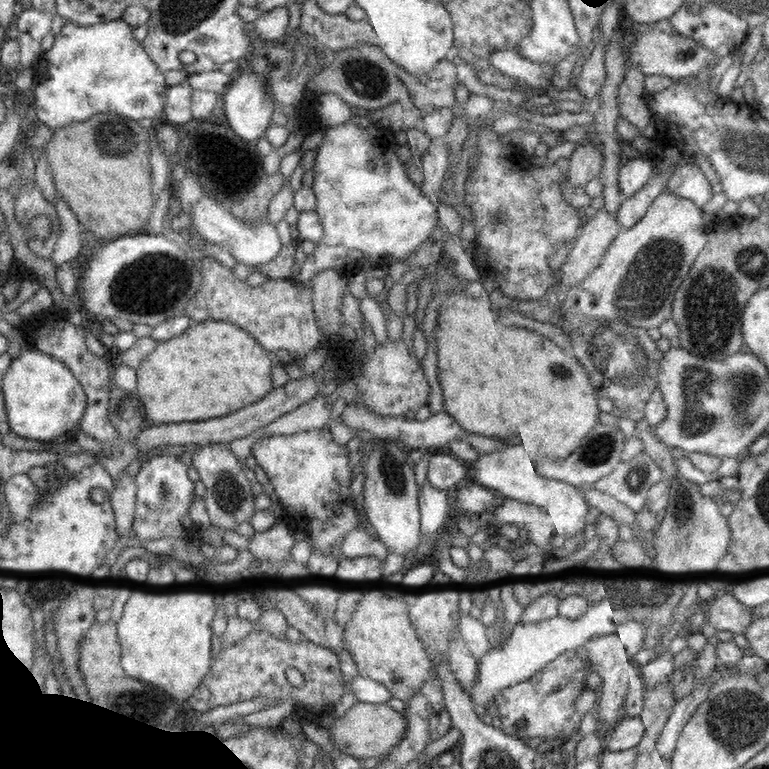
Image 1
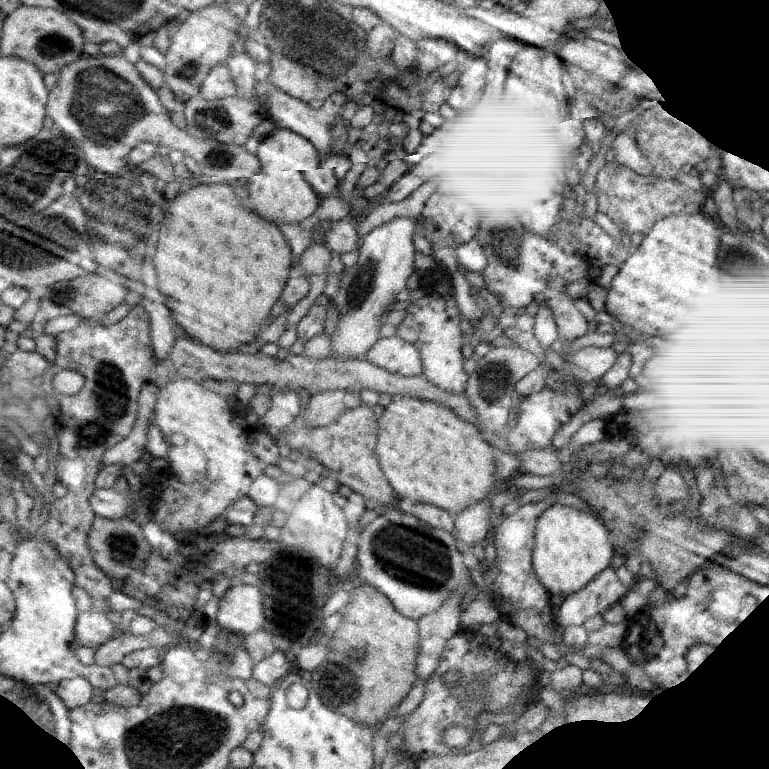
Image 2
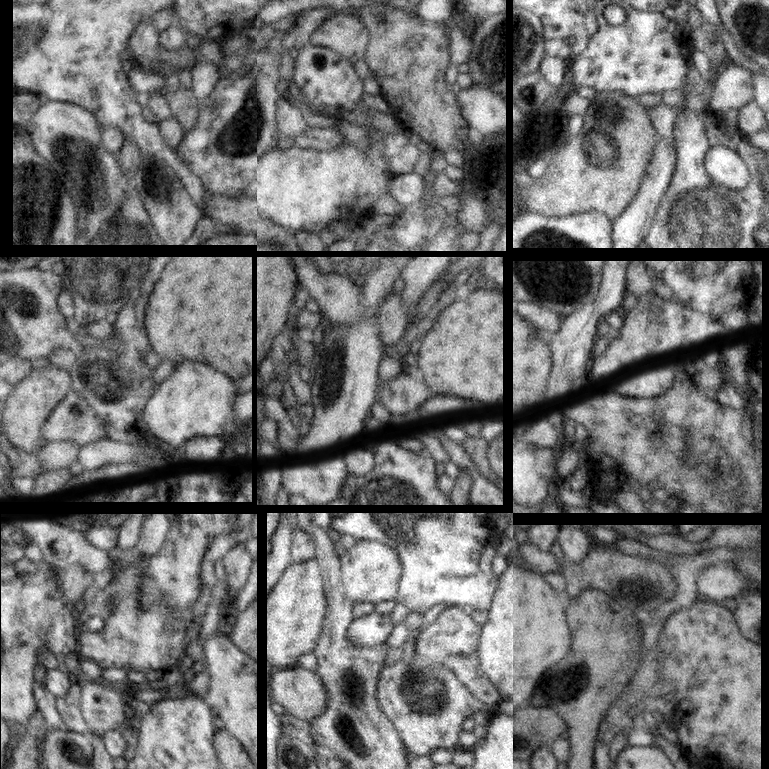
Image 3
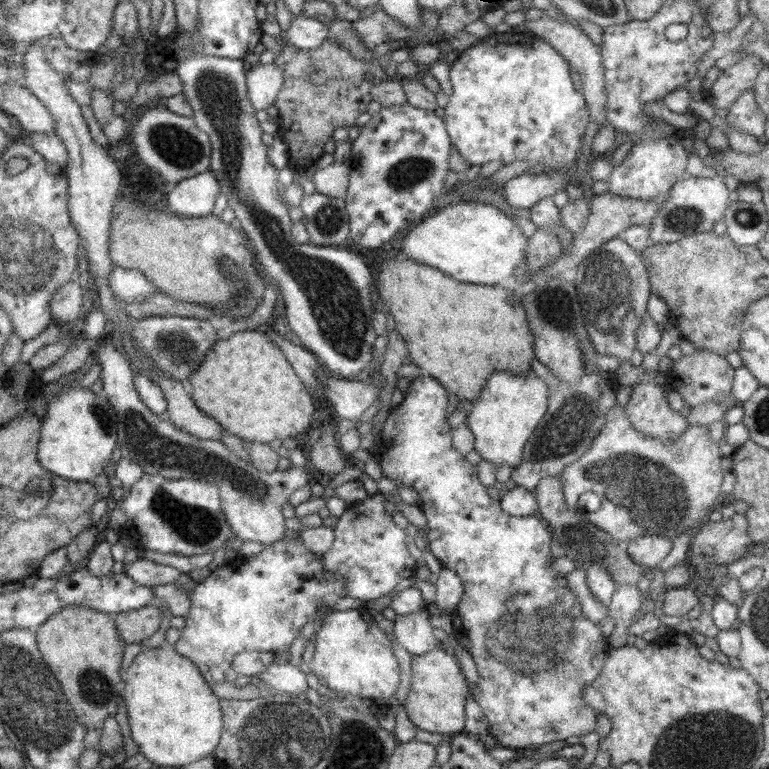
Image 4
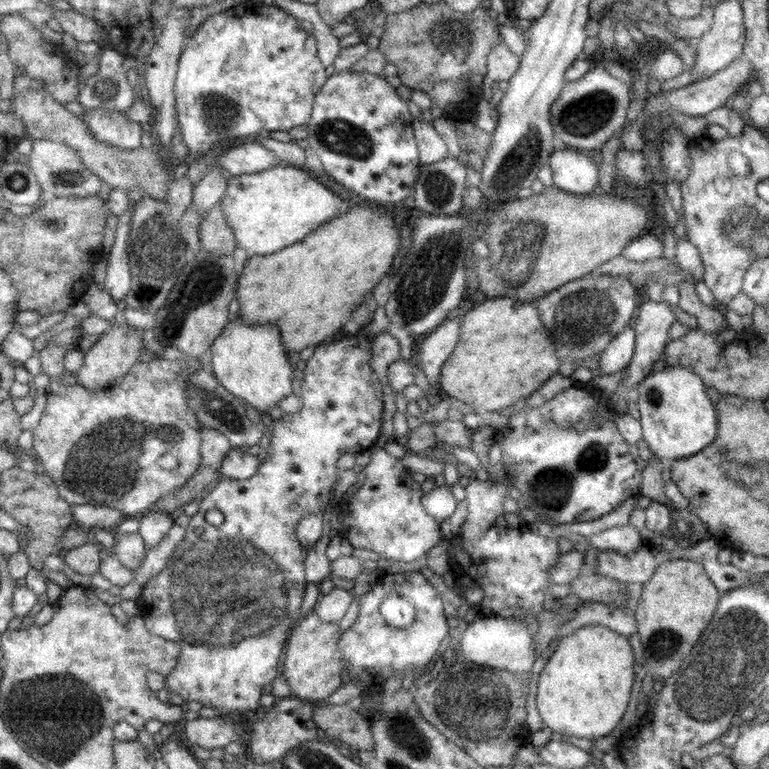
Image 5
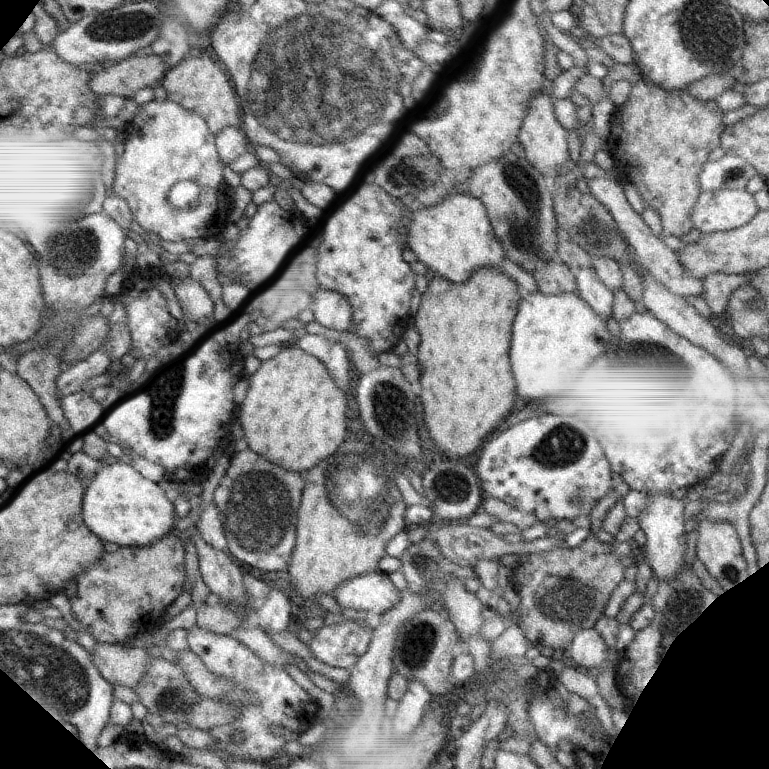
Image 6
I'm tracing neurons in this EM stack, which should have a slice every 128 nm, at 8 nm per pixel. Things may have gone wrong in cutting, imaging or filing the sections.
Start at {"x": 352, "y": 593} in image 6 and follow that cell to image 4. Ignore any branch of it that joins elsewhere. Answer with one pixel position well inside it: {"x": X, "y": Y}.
{"x": 194, "y": 197}

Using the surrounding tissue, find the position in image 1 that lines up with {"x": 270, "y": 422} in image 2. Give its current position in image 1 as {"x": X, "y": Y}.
{"x": 350, "y": 281}

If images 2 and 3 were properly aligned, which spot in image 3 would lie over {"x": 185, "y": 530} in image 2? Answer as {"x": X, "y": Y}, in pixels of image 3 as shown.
{"x": 382, "y": 102}

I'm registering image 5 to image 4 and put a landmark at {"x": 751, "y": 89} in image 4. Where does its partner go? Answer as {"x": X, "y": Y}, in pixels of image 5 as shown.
{"x": 11, "y": 47}

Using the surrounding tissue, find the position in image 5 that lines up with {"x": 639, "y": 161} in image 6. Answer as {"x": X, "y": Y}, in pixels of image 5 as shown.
{"x": 74, "y": 263}

